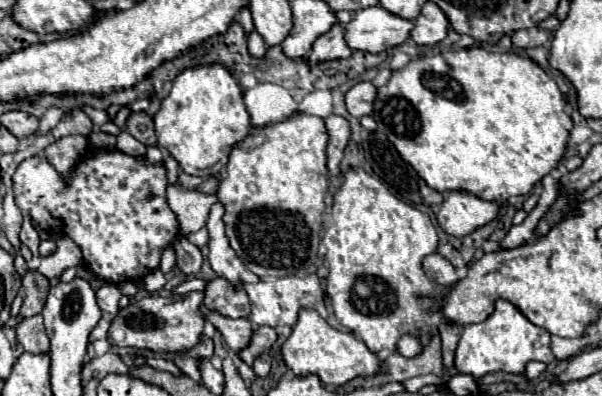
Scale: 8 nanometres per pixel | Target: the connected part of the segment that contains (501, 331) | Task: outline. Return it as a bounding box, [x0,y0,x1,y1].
[455,300,555,378]

